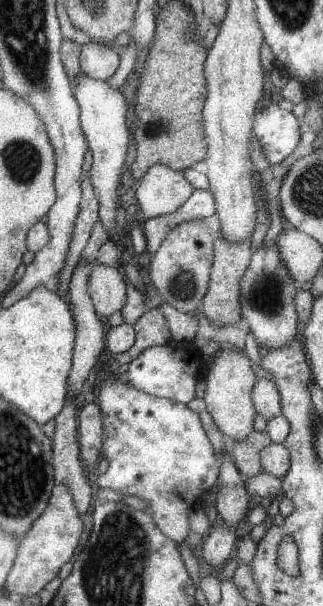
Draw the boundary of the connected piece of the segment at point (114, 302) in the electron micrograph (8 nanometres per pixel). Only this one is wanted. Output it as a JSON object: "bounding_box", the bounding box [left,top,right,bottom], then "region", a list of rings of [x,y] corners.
{"bounding_box":[87,264,127,317],"region":[[[95,264],[89,274],[87,293],[97,317],[119,311],[127,299],[125,278],[120,268]]]}

